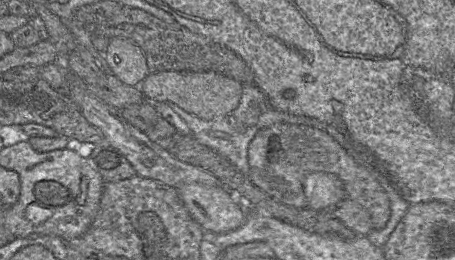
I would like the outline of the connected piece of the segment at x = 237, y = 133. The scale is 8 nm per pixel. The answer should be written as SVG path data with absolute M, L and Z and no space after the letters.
M244 85L238 107L229 115L212 121L201 120L172 102L166 102L170 108L180 116L191 130L191 135L202 145L221 157L227 159L242 174L248 176L250 166L248 163L249 144L258 131L276 124L290 124L283 120L289 120L290 113L275 109L269 102L265 93L255 85Z

